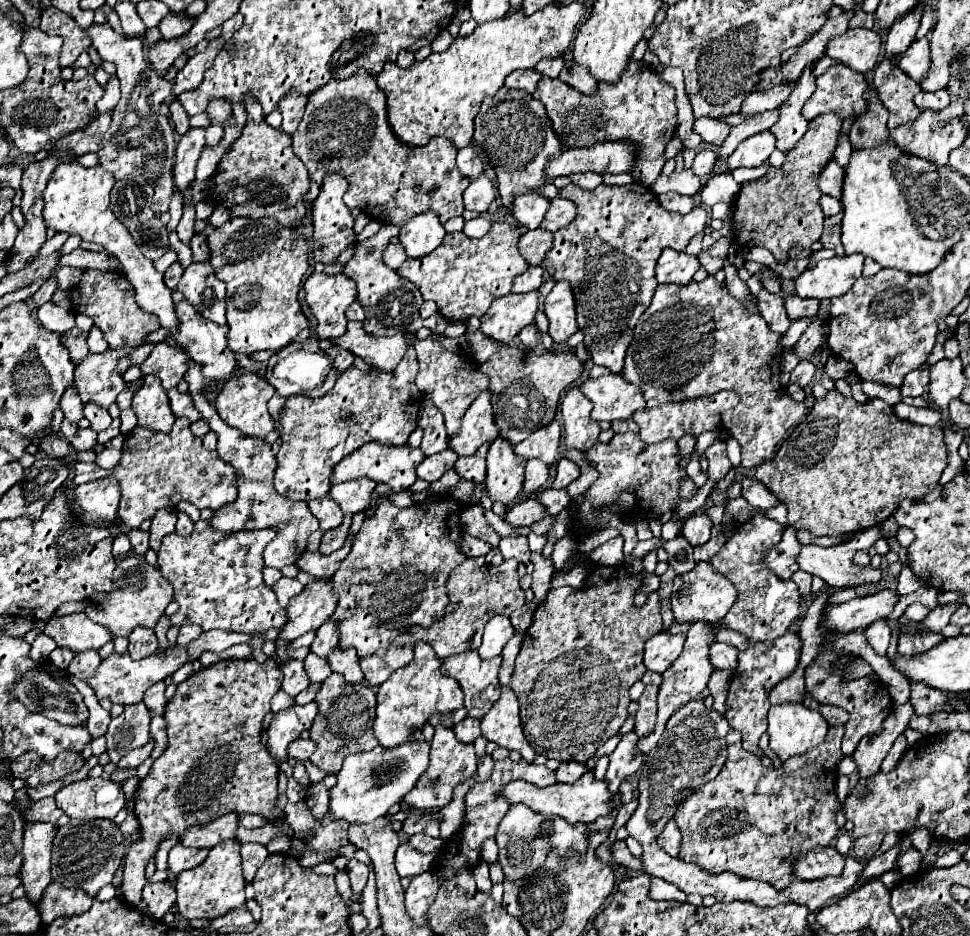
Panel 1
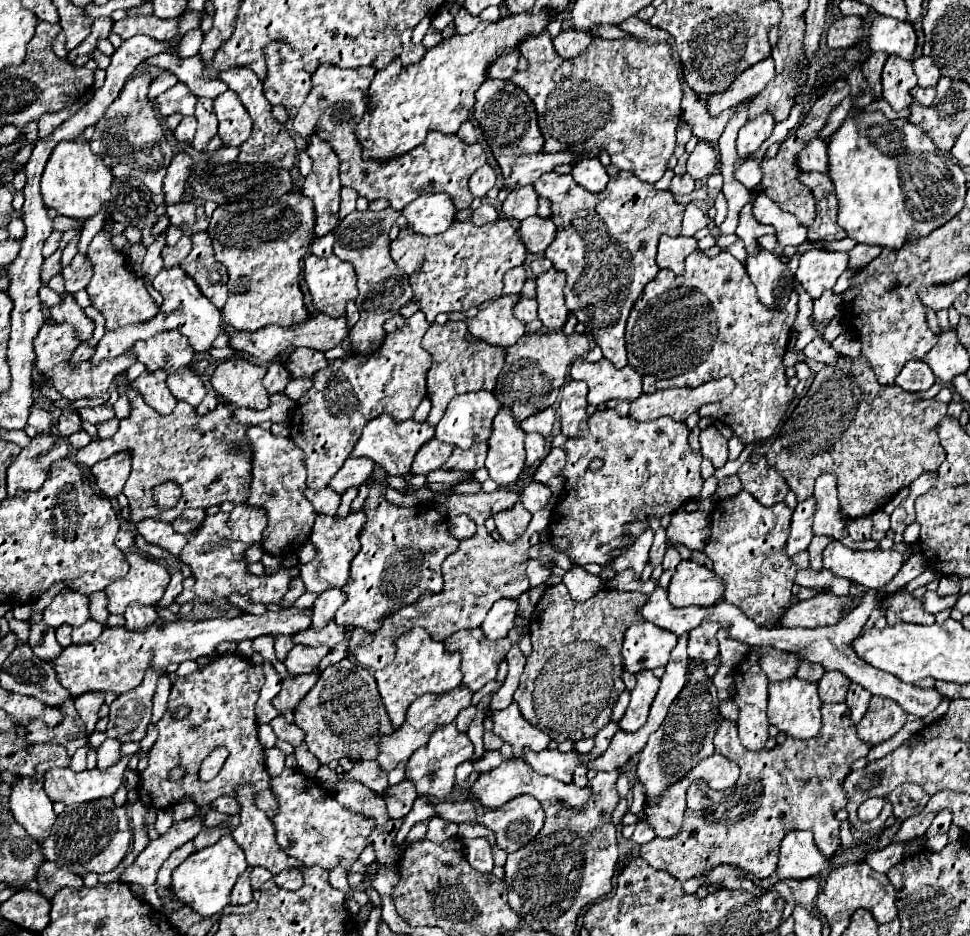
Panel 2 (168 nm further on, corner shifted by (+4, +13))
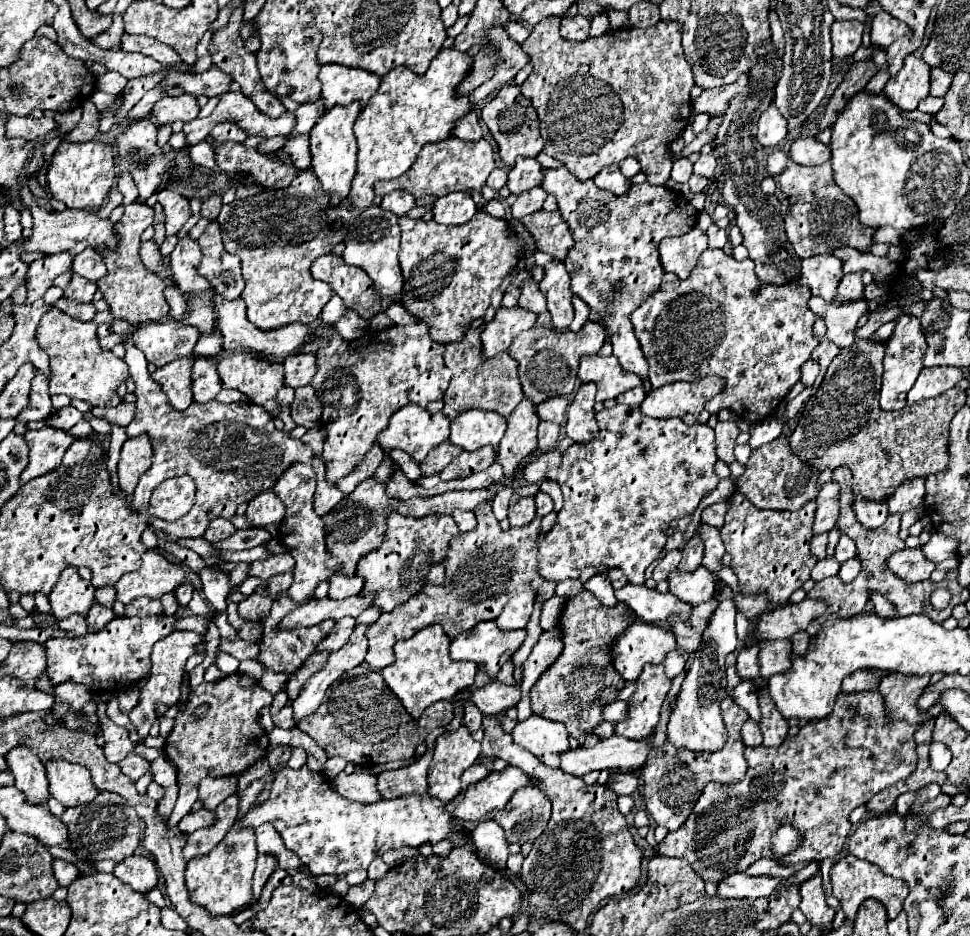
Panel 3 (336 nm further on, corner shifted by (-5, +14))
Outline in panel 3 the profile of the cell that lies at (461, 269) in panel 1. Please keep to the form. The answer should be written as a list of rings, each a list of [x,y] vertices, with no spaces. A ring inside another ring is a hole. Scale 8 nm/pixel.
[[[476,213],[472,221],[464,225],[440,225],[436,221],[424,219],[398,219],[402,241],[400,241],[400,267],[404,275],[402,287],[402,307],[414,315],[418,321],[426,323],[430,329],[430,337],[436,343],[448,345],[454,341],[462,341],[470,323],[482,317],[490,305],[490,295],[494,289],[500,287],[502,279],[514,271],[518,263],[518,255],[524,251],[524,241],[512,233],[512,227],[504,219],[494,219],[488,213]]]

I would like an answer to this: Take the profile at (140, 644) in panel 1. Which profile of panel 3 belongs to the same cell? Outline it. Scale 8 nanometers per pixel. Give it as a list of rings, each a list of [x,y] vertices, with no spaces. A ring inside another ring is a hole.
[[[136,597],[134,601],[130,601],[130,605],[126,605],[124,611],[126,617],[144,617],[144,615],[160,615],[160,613],[162,613],[160,601],[154,601],[150,597]]]

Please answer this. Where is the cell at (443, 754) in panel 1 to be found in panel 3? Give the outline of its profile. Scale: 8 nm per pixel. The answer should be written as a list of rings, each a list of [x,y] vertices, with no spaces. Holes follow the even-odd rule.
[[[462,725],[458,731],[446,731],[436,739],[436,751],[428,769],[428,793],[442,803],[452,801],[460,791],[462,773],[480,757],[480,743],[472,739]]]

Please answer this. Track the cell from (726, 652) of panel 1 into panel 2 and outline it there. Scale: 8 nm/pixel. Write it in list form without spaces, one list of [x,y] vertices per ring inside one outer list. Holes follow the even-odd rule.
[[[705,622],[705,626],[691,630],[687,654],[697,662],[715,660],[719,654],[719,646],[717,646],[717,638],[715,638],[717,630],[719,630],[719,626],[713,626],[713,622]]]

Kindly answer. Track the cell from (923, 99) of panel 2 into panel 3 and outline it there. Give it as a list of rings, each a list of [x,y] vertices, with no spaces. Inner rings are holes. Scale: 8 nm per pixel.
[[[926,97],[926,99],[922,99],[920,101],[920,105],[918,105],[918,109],[922,111],[922,113],[928,113],[928,115],[936,115],[940,109],[942,109],[942,99],[940,97]]]

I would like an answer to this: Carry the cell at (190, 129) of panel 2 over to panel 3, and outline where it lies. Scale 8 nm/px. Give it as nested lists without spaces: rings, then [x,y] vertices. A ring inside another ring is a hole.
[[[200,141],[198,145],[192,145],[190,149],[190,157],[194,163],[198,165],[204,165],[204,167],[214,167],[214,151],[206,145],[206,141]]]

